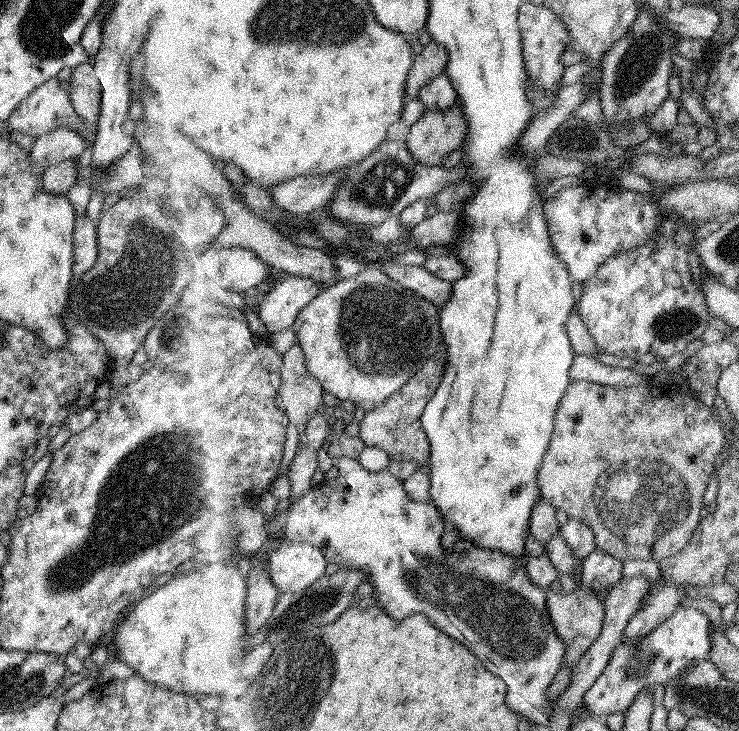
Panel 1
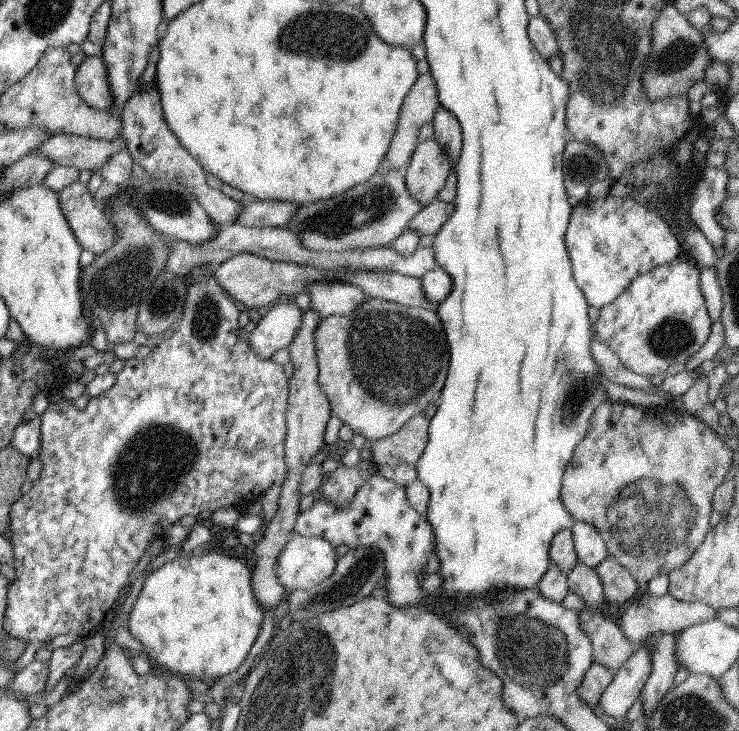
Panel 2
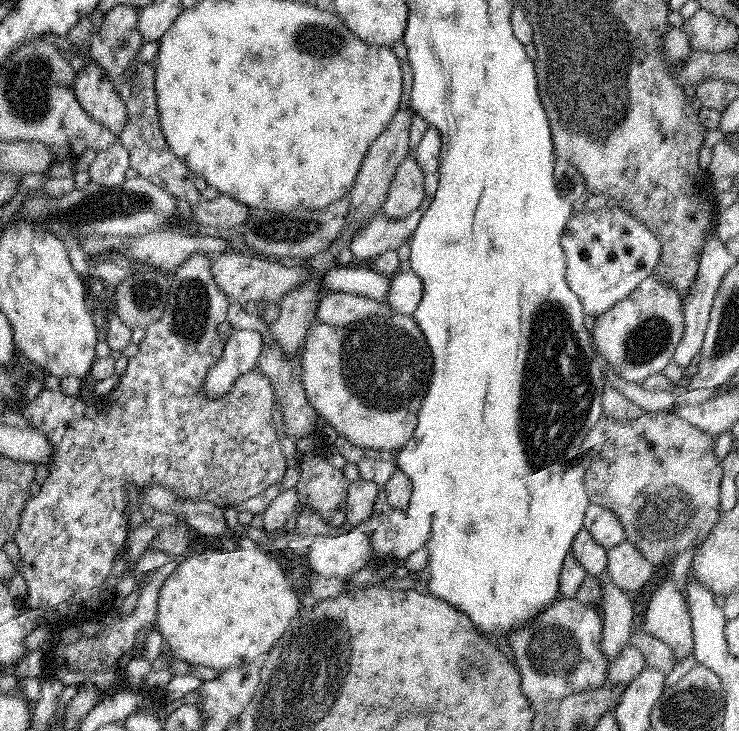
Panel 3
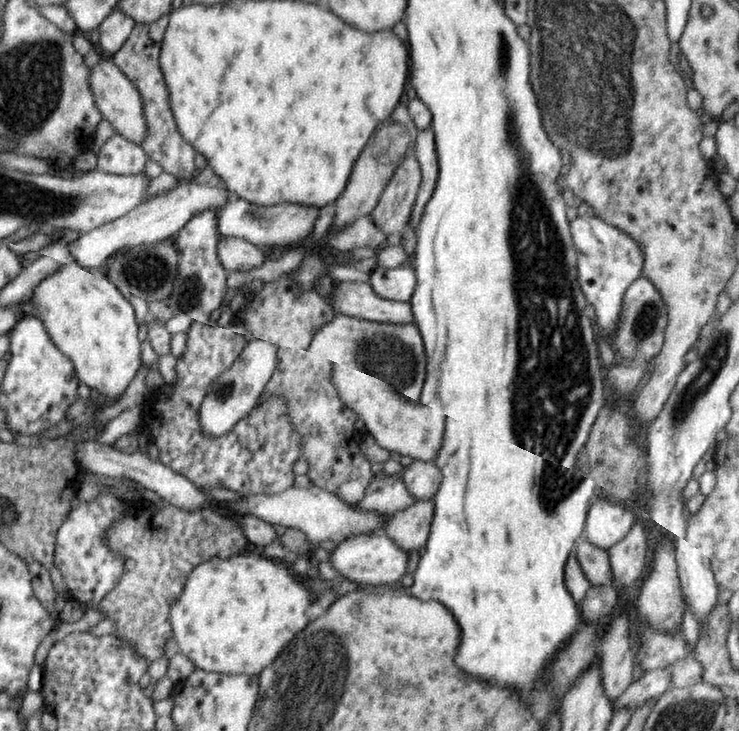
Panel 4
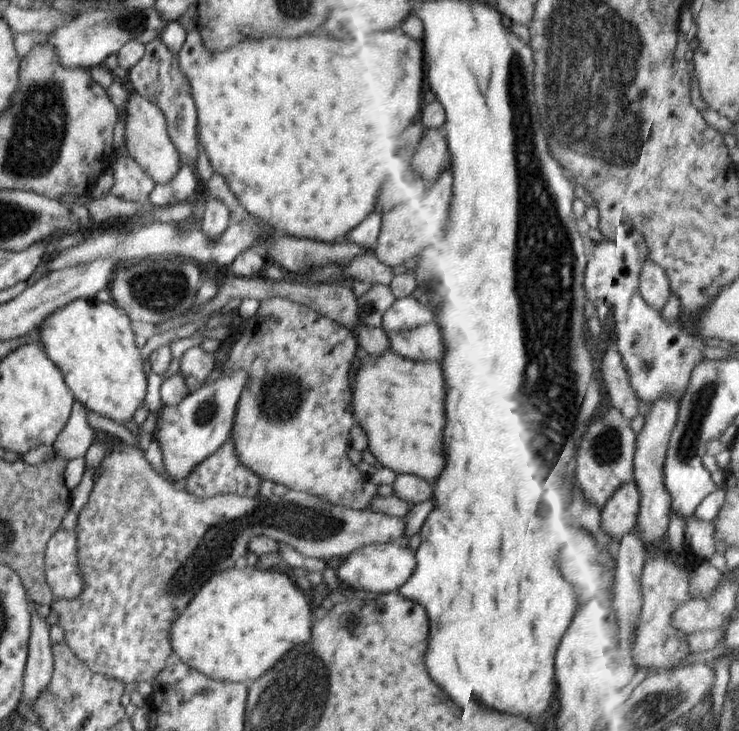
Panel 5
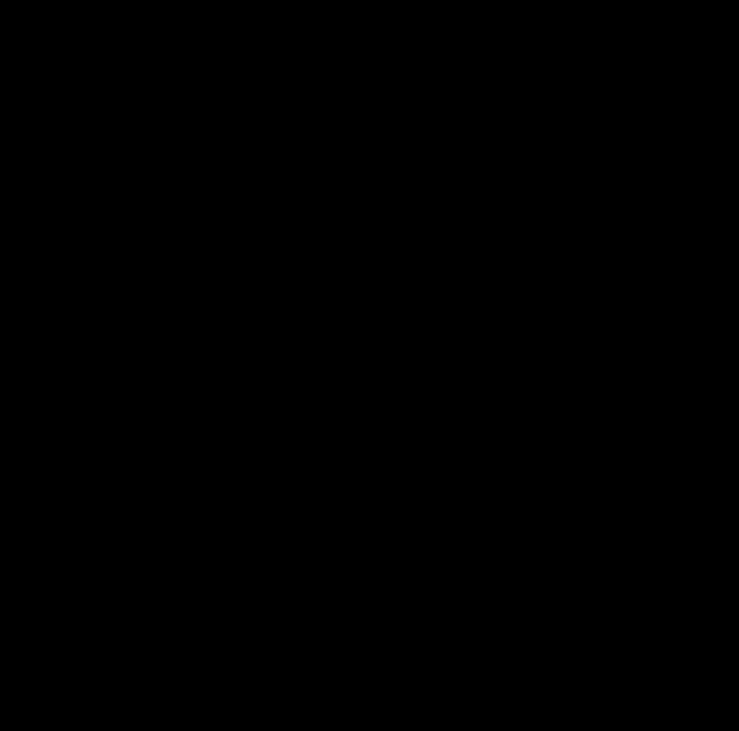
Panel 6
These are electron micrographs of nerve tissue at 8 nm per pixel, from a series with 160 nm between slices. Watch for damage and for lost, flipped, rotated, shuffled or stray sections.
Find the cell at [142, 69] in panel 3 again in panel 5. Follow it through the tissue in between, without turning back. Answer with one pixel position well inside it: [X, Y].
[158, 78]

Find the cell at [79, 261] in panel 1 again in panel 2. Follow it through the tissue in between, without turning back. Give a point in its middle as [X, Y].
[91, 225]

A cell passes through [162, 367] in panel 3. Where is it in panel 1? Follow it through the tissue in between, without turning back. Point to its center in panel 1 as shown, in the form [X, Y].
[172, 455]

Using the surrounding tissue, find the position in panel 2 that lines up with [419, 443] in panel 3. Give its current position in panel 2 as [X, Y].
[432, 439]

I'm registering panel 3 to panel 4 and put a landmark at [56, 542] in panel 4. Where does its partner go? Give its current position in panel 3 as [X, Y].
[30, 540]

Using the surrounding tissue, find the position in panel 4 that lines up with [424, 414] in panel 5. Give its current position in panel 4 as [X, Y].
[412, 390]

